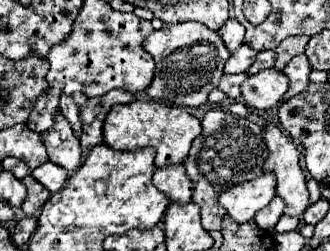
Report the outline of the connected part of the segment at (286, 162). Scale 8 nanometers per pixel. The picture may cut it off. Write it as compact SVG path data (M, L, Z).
M276 126L264 128L264 140L270 152L264 162L264 172L276 176L276 196L286 202L284 214L300 218L310 206L306 178L300 170L300 150Z

